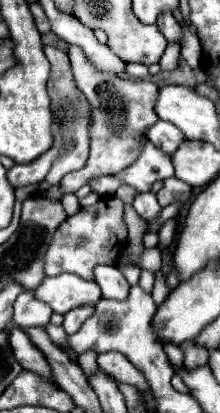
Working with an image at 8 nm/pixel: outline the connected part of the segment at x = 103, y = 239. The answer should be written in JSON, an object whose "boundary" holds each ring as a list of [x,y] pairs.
{"boundary":[[[102,196],[94,206],[82,208],[78,214],[66,218],[66,224],[58,228],[54,240],[46,252],[46,274],[58,276],[62,272],[78,274],[84,280],[94,280],[94,268],[100,264],[116,264],[120,246],[128,238],[124,224],[124,204],[116,196]]]}

